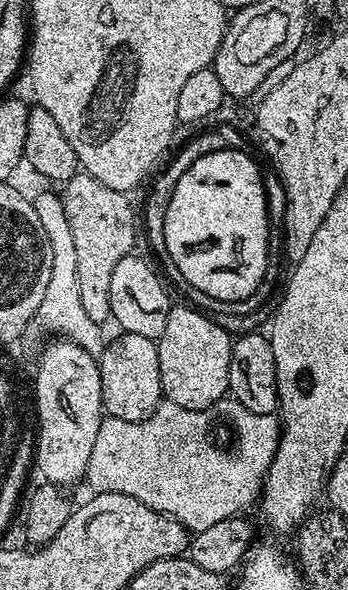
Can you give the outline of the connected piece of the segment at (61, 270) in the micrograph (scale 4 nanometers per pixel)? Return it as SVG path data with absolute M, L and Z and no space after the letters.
M41 193L32 198L35 215L39 215L39 223L43 223L43 231L51 243L51 279L47 282L47 291L43 294L43 303L39 303L39 311L35 318L36 328L45 333L58 333L58 338L78 345L94 355L100 354L103 348L101 341L102 326L94 323L83 311L83 303L79 296L79 263L75 252L75 238L71 235L71 223L67 223L67 211L63 211L60 196L54 193Z

